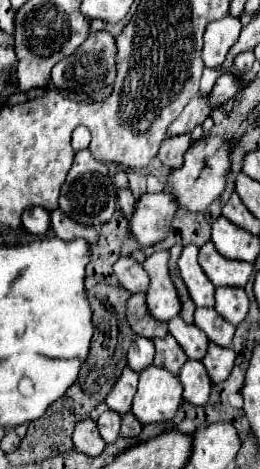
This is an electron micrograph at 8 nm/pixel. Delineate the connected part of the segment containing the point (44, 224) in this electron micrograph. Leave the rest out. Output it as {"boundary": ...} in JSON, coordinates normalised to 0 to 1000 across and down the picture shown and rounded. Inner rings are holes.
{"boundary":[[[119,441],[81,458],[81,475],[96,493],[127,501],[173,501],[188,488],[188,454],[165,441]]]}

